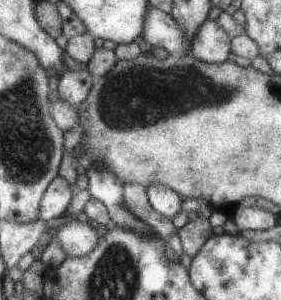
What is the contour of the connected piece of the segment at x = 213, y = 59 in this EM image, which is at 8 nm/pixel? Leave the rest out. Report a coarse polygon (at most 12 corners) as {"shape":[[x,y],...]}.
{"shape":[[206,20],[189,53],[208,64],[226,62],[231,39]]}

